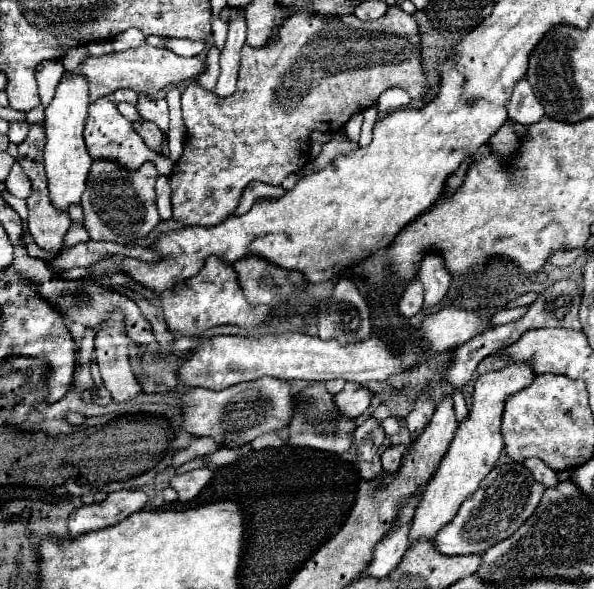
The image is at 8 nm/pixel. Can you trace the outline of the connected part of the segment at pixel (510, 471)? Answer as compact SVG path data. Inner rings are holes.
M522 463L496 465L480 483L480 489L460 505L456 517L434 535L432 543L444 555L484 553L488 547L510 537L534 513L544 491L546 487L536 481L530 485L530 471Z

